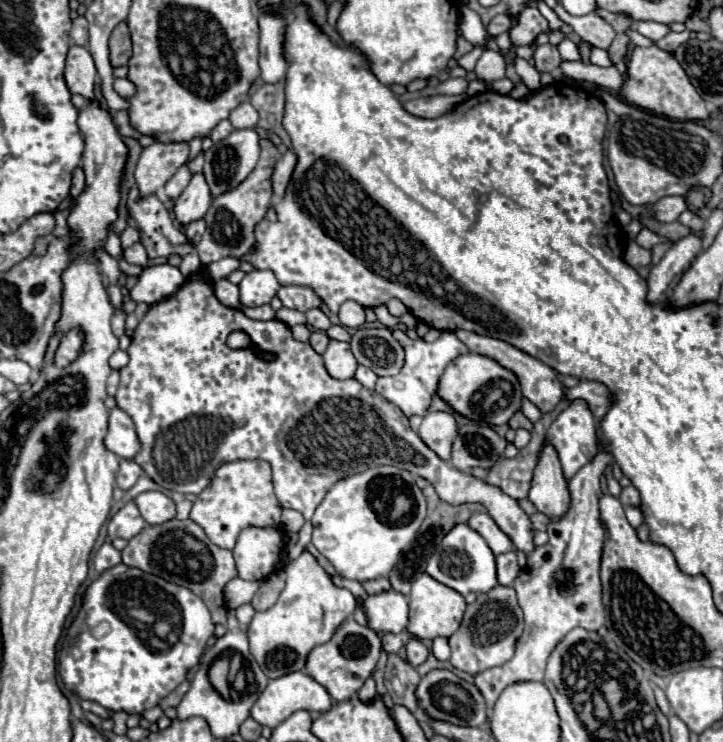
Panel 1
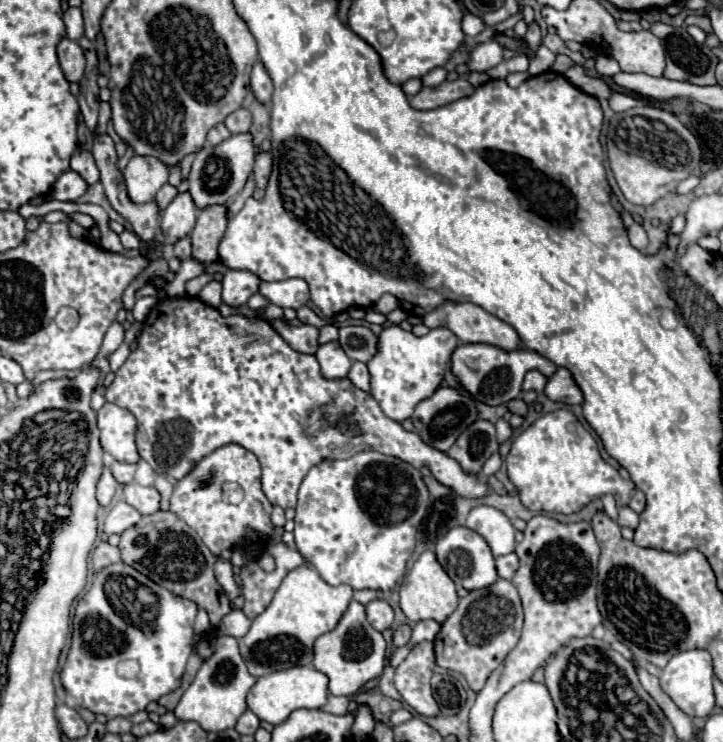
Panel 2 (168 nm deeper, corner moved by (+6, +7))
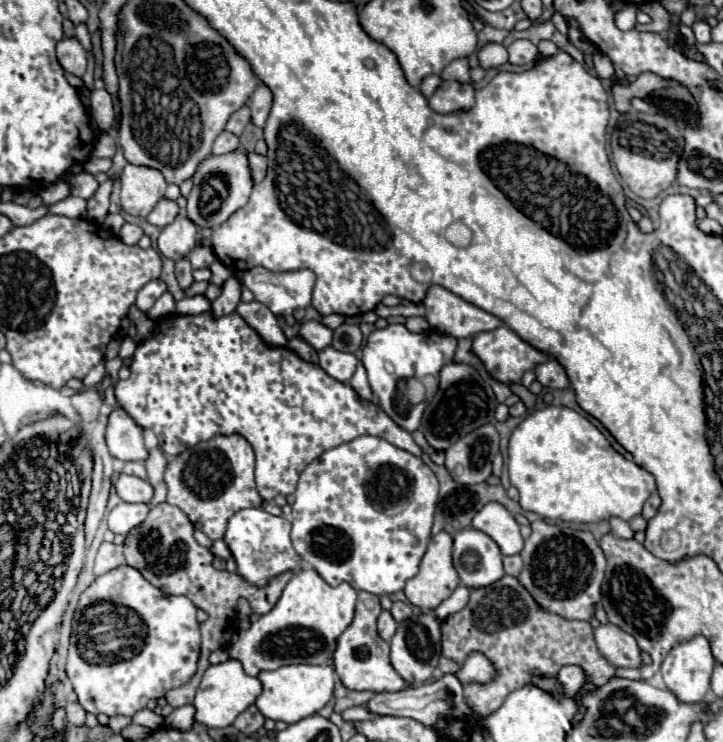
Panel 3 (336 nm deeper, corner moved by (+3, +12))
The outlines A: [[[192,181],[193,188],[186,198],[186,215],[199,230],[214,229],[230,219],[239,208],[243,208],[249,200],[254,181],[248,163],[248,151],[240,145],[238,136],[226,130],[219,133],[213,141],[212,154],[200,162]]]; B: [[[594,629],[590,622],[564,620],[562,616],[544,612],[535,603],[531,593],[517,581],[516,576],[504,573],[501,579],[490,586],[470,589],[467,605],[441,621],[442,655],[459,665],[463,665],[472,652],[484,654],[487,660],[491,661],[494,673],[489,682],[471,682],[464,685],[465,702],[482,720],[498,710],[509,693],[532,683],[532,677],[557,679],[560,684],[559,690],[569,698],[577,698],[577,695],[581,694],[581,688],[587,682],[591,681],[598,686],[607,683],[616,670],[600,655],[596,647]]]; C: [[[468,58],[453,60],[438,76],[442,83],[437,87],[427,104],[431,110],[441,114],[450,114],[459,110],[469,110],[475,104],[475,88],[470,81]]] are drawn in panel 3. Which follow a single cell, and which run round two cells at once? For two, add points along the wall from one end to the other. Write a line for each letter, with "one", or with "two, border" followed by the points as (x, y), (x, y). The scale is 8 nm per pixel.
A: two, border (240, 145), (226, 153), (212, 153)
B: two, border (556, 678), (558, 670), (563, 665), (577, 664), (587, 674), (589, 681)
C: two, border (442, 81), (450, 79), (470, 81)

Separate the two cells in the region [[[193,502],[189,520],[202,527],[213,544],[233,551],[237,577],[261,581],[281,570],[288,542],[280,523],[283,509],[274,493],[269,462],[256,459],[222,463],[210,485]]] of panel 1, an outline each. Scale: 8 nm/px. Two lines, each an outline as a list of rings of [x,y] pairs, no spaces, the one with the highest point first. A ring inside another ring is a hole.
[[[236,460],[222,463],[209,486],[193,499],[189,520],[202,527],[220,548],[233,551],[239,533],[248,526],[281,527],[282,505],[274,493],[272,467],[266,460]]]
[[[248,526],[243,528],[233,549],[237,577],[242,580],[261,581],[265,580],[269,574],[281,570],[280,562],[284,560],[284,548],[287,543],[286,532],[282,527]]]

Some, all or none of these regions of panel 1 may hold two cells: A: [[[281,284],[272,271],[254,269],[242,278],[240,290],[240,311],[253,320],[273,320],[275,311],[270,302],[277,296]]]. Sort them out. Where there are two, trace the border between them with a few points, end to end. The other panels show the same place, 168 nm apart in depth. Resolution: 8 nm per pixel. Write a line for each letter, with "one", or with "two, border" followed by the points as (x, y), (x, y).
A: two, border (269, 304), (255, 306), (242, 305)

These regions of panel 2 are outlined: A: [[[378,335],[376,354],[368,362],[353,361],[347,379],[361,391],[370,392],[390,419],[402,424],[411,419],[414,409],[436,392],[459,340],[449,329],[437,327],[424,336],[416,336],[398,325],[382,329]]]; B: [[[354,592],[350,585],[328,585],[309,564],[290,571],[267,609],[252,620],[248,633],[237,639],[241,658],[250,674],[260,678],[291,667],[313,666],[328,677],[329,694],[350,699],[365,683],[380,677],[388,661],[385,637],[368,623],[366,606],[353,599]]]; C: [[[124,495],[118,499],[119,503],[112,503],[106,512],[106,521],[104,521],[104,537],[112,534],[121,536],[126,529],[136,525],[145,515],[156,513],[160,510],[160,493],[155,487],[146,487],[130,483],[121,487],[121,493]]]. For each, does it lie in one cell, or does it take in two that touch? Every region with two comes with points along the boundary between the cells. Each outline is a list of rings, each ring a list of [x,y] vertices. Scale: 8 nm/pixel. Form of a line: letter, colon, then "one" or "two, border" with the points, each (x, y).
A: two, border (366, 362), (369, 377), (370, 391)
B: two, border (352, 597), (335, 626), (331, 630), (324, 632), (314, 642), (313, 665)
C: two, border (120, 498), (131, 504), (143, 515)

